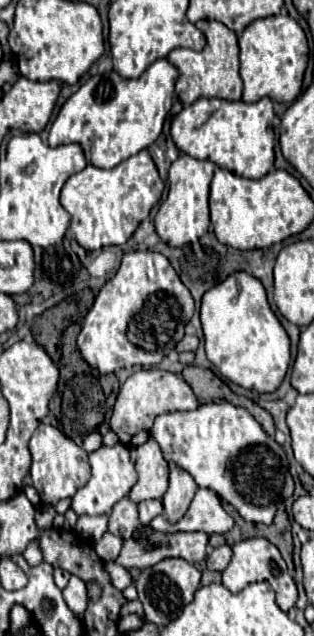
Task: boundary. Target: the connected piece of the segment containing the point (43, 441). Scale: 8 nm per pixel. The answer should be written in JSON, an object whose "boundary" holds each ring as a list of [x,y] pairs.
{"boundary":[[[39,425],[29,441],[31,449],[31,479],[35,489],[41,493],[41,501],[47,505],[55,505],[61,499],[73,497],[91,477],[91,467],[87,463],[85,449],[77,447],[69,437],[65,437],[57,427]]]}

